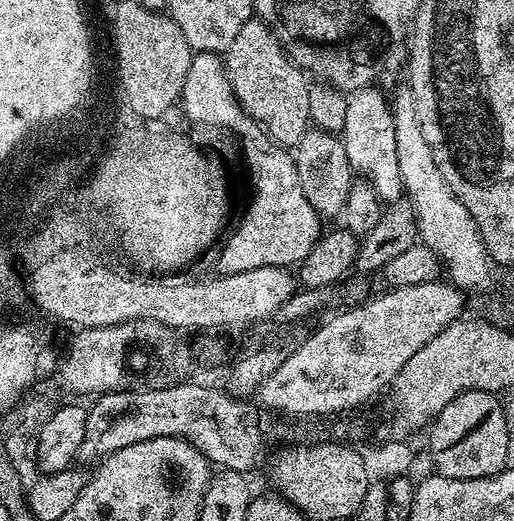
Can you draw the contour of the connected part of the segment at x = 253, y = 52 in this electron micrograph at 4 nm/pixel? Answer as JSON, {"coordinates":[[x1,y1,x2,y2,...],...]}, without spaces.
{"coordinates":[[255,16,246,21,244,28,240,28,236,40,232,40,232,44,224,51,224,61,228,80,232,84,234,95,238,98,242,108,247,110,281,146,297,147,298,142,306,135,307,129,311,125,308,112,311,87,306,86,307,75,290,59,290,55,276,40,274,33,265,26,261,18]]}

